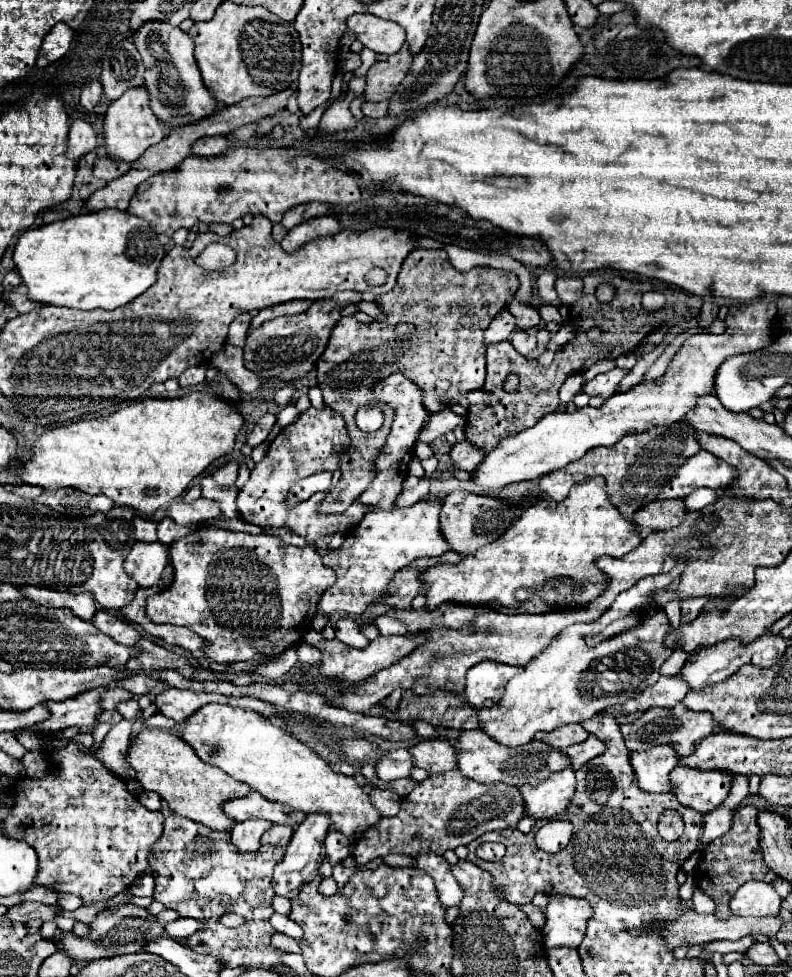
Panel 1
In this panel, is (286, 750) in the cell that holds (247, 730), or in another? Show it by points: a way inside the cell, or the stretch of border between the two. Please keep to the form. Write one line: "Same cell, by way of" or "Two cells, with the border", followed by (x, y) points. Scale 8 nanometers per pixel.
Same cell, by way of (266, 744)

